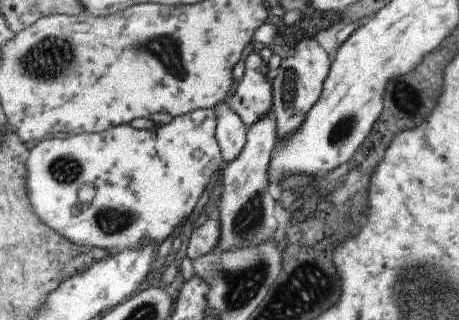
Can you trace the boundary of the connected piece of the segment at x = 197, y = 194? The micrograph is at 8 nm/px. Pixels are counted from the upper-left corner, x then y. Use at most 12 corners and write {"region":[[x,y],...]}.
{"region":[[216,110],[56,135],[32,210],[110,253],[174,236],[223,159]]}

